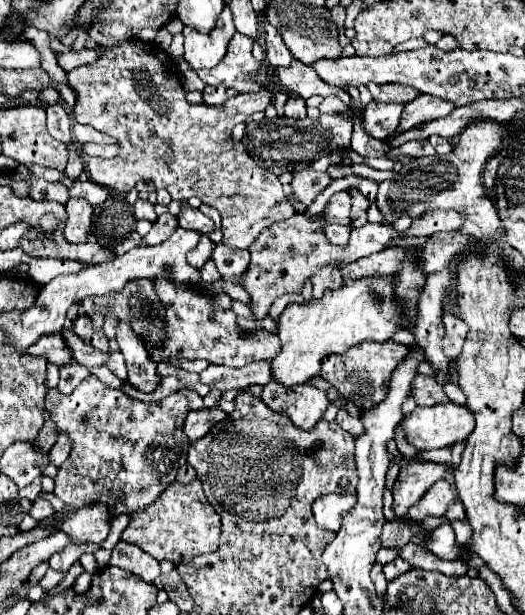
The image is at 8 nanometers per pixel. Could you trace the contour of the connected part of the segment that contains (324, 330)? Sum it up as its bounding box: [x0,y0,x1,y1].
[269,277,405,389]

